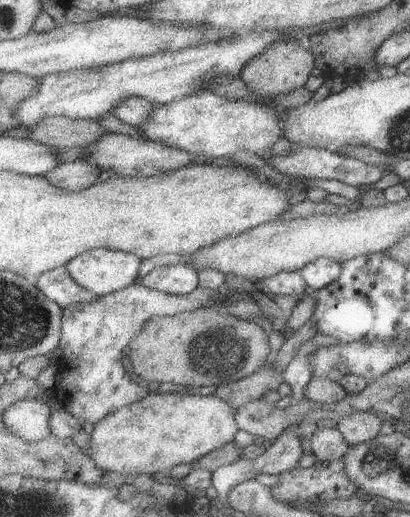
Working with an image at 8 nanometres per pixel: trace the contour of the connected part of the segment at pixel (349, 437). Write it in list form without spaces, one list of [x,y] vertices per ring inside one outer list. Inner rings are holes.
[[[356,412],[338,420],[336,429],[349,447],[355,446],[376,437],[384,419],[385,417],[372,412]]]

